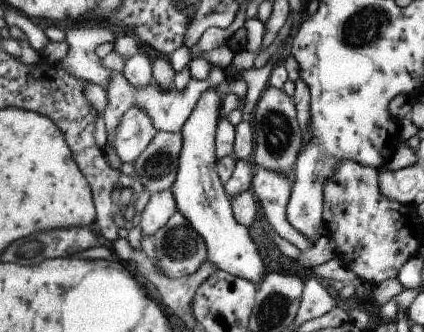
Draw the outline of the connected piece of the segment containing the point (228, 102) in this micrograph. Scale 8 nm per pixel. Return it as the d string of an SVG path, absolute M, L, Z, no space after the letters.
M222 92L222 104L220 104L220 120L216 126L216 136L214 136L214 144L216 144L216 160L222 160L226 156L232 154L234 150L234 134L236 128L228 122L228 114L236 108L240 108L240 102L244 102L244 98L238 98L230 92Z

